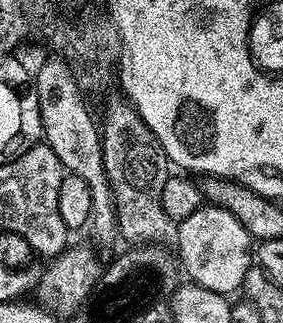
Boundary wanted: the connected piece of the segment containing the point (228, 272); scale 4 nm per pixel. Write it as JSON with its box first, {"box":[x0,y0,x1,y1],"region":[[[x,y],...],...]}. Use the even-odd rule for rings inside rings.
{"box":[176,204,252,295],"region":[[[207,204],[190,213],[179,224],[176,253],[185,276],[187,273],[190,276],[187,278],[193,284],[223,295],[237,294],[242,288],[245,273],[252,266],[252,238],[248,231],[244,231],[240,219],[215,205]]]}

